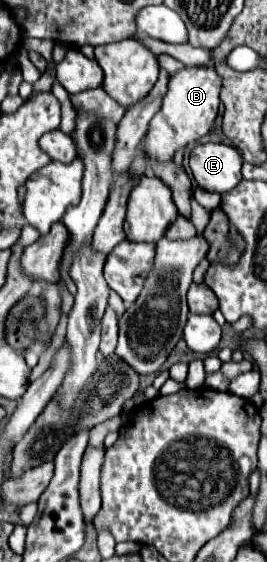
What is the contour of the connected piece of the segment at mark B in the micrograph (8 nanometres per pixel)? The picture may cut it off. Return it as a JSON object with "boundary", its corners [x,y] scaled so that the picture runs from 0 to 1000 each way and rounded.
{"boundary":[[[689,119],[659,133],[644,133],[607,194],[562,215],[562,226],[539,247],[539,265],[554,279],[592,286],[637,286],[659,265],[697,262],[704,254],[742,251],[749,244],[787,237],[801,212],[816,205],[824,155],[831,148],[801,119]]]}

